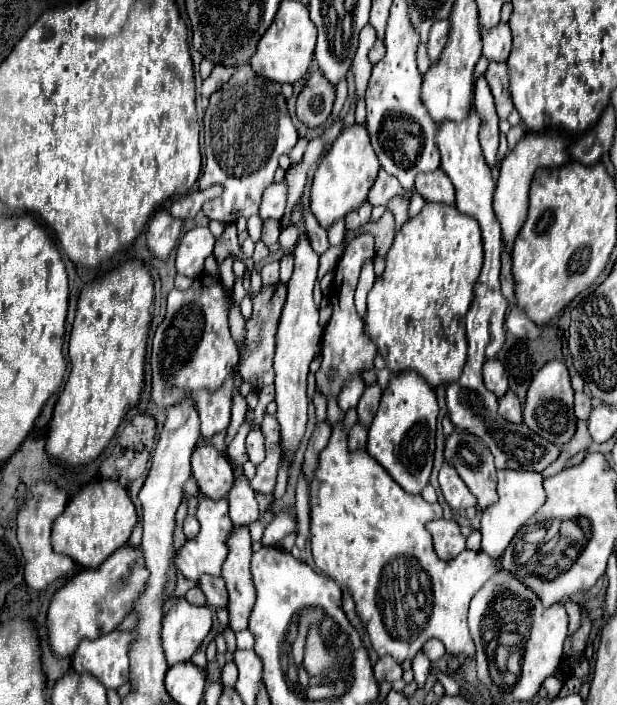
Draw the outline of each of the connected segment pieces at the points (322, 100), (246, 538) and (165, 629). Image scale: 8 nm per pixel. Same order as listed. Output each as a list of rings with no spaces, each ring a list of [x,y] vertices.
[[[319,71],[311,73],[311,77],[307,79],[305,87],[297,97],[299,121],[305,123],[307,127],[323,125],[331,115],[333,99],[335,99],[335,89],[329,85],[329,81],[325,81],[325,77],[321,77]]]
[[[249,527],[233,529],[229,555],[223,565],[223,579],[229,591],[229,627],[241,631],[249,623],[249,613],[255,603],[255,585],[251,577],[251,535]]]
[[[179,599],[163,617],[161,643],[169,667],[189,661],[199,649],[207,633],[211,631],[213,613],[207,605],[191,605],[187,599]]]

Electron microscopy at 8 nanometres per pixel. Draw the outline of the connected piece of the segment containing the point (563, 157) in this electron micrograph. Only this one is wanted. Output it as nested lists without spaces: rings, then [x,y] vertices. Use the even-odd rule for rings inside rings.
[[[545,131],[545,133],[527,133],[517,147],[503,159],[501,163],[501,177],[497,181],[495,191],[495,213],[503,229],[503,239],[507,243],[507,249],[513,249],[513,241],[525,223],[527,207],[529,207],[529,185],[533,179],[535,169],[539,167],[557,167],[567,163],[567,141],[557,131]]]

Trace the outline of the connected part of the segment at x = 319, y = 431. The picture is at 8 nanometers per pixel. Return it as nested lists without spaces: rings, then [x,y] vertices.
[[[321,423],[315,427],[313,435],[311,435],[311,441],[307,445],[307,451],[305,451],[305,465],[303,465],[303,473],[305,473],[305,481],[311,483],[313,477],[315,477],[315,469],[317,469],[317,457],[321,453],[321,449],[327,445],[331,437],[331,425],[327,423]]]

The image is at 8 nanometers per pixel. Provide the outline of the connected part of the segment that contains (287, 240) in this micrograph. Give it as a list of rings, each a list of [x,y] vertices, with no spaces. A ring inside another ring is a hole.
[[[289,225],[285,231],[282,231],[279,236],[279,245],[284,250],[283,255],[287,255],[291,252],[293,245],[298,238],[298,231],[295,225]]]

